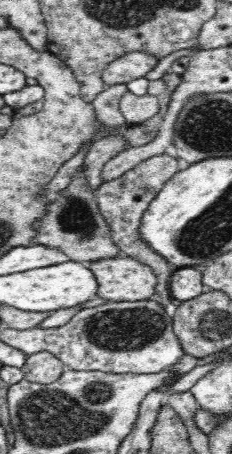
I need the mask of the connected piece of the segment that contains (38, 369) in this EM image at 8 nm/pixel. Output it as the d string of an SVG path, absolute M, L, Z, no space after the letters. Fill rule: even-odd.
M49 352L27 357L23 366L24 378L37 384L51 384L61 378L67 367Z

